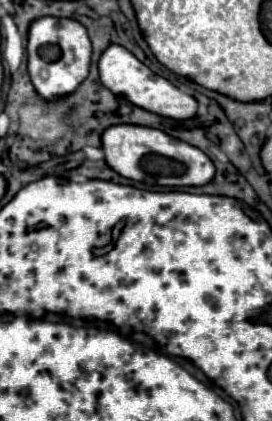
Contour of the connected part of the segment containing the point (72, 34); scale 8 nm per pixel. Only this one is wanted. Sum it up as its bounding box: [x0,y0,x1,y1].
[28,16,92,100]

